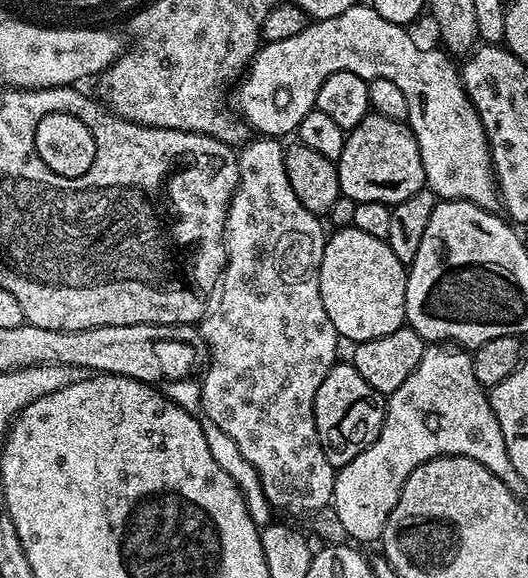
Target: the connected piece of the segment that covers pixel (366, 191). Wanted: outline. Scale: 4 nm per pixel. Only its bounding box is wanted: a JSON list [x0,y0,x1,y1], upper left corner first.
[336,112,426,207]

